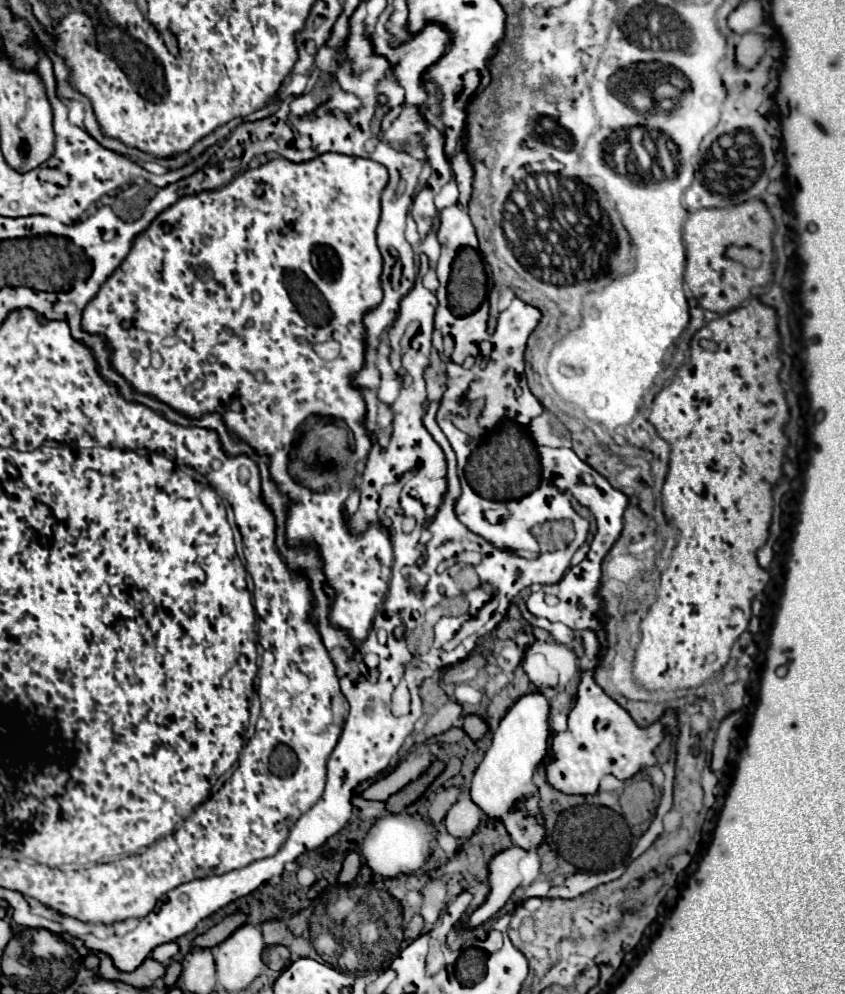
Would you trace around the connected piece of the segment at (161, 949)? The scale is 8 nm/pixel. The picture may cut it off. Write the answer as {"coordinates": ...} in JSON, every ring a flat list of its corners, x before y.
{"coordinates":[[168,942,168,944,156,946,156,950,152,950,152,958,162,962,162,964,168,964,176,954,178,954,178,944,176,942]]}

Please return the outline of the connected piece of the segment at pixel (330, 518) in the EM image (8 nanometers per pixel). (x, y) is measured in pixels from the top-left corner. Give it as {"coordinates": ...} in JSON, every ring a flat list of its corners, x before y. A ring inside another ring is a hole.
{"coordinates":[[328,152,328,154,322,154,322,156,314,158,312,162,302,162,302,164,294,164,294,162,288,162,284,158,276,158,276,160,270,160,268,164,264,164,264,166,260,166,256,170,246,170,246,172,238,174,230,184,222,186,220,190,200,192,200,194,194,194,194,196,182,196,176,204,172,204,162,214,158,214,154,218,154,222,144,232,140,232,134,238,128,256,122,260,122,264,116,268,116,272,104,282,104,286,100,288,100,292,96,294,96,298,86,306,86,310,82,314,82,330,88,332,88,334,100,334,100,336,106,338,108,350,112,354,110,356,112,368,122,378,126,378,126,382,130,382,130,386,136,392,146,394,146,396,154,396,156,400,164,402,166,406,174,408,176,412,180,412,180,414,184,414,188,418,202,418,204,414,218,412,222,416,222,422,230,430,232,438,242,440,242,442,250,444,256,452,268,456,270,478,276,484,276,488,282,494,286,494,288,500,290,500,290,506,286,508,286,542,288,542,290,548,296,548,300,544,312,544,320,552,322,570,324,570,324,574,328,578,328,586,336,592,334,600,332,600,332,606,330,606,330,614,328,614,330,624,336,626,336,628,346,630,356,644,362,644,366,640,366,636,368,636,368,632,372,628,374,616,378,612,378,606,384,602,384,594,388,590,388,580,392,576,392,564,394,564,394,552,392,552,390,536,380,526,376,526,376,524,370,524,360,534,352,534,350,532,350,526,348,526,348,520,346,520,342,508,344,508,344,502,346,502,350,490,354,488,352,480,354,480,356,472,348,470,348,482,342,484,338,490,332,490,332,488,336,488,336,476,338,476,338,472,346,466,346,458,350,454,350,446,346,442,342,442,340,436,326,440,326,438,320,438,316,434,316,432,320,432,320,428,326,428,326,424,334,424,334,422,326,420,326,418,320,418,316,424,314,422,312,424,304,422,300,428,298,428,298,424,304,418,308,418,310,414,320,414,320,416,330,416,330,418,342,418,348,424,348,428,354,432,354,438,356,438,356,448,354,448,356,450,356,462,358,462,358,456,362,456,362,454,364,454,364,460,368,458,368,452,372,448,372,440,370,440,370,434,368,434,368,430,364,426,364,420,366,420,366,402,364,402,362,392,358,388,354,388,352,378,354,378,354,374,358,374,364,368,366,328,364,328,362,320,364,320,364,316,370,310,374,310,374,308,380,306,382,296,384,296,382,280,380,280,382,278,384,260,382,260,382,254,380,254,378,244,376,244,376,226,378,226,378,220,380,220,380,196,382,196,382,192,384,192,386,186,388,186,388,170,382,164,378,164,378,162,370,160,370,158,358,158,358,156,346,156,346,154],[296,336,304,336,310,342,336,340,340,344,340,354,338,354,338,358,334,358,330,362,322,360,322,358,316,356,316,352,312,352,310,346,298,346],[154,352,158,352,162,356,162,366,160,368,154,368,150,364,150,356],[292,440,294,440,294,456,300,460,300,464,304,468,312,468,316,472,332,470,330,484,326,484,330,488,326,492,322,492,322,494,312,492,312,490,300,486,298,482,294,482,288,476,286,464,288,464,288,452,292,448]]}

